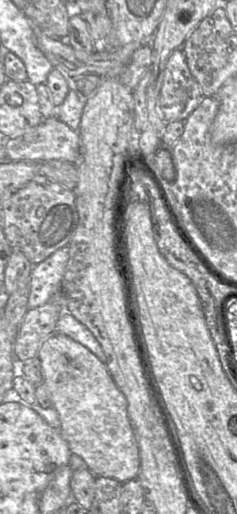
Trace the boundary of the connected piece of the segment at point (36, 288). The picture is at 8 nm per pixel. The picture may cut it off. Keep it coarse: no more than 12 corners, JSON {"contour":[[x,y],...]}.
{"contour":[[69,247],[33,265],[27,307],[42,306],[60,290]]}

